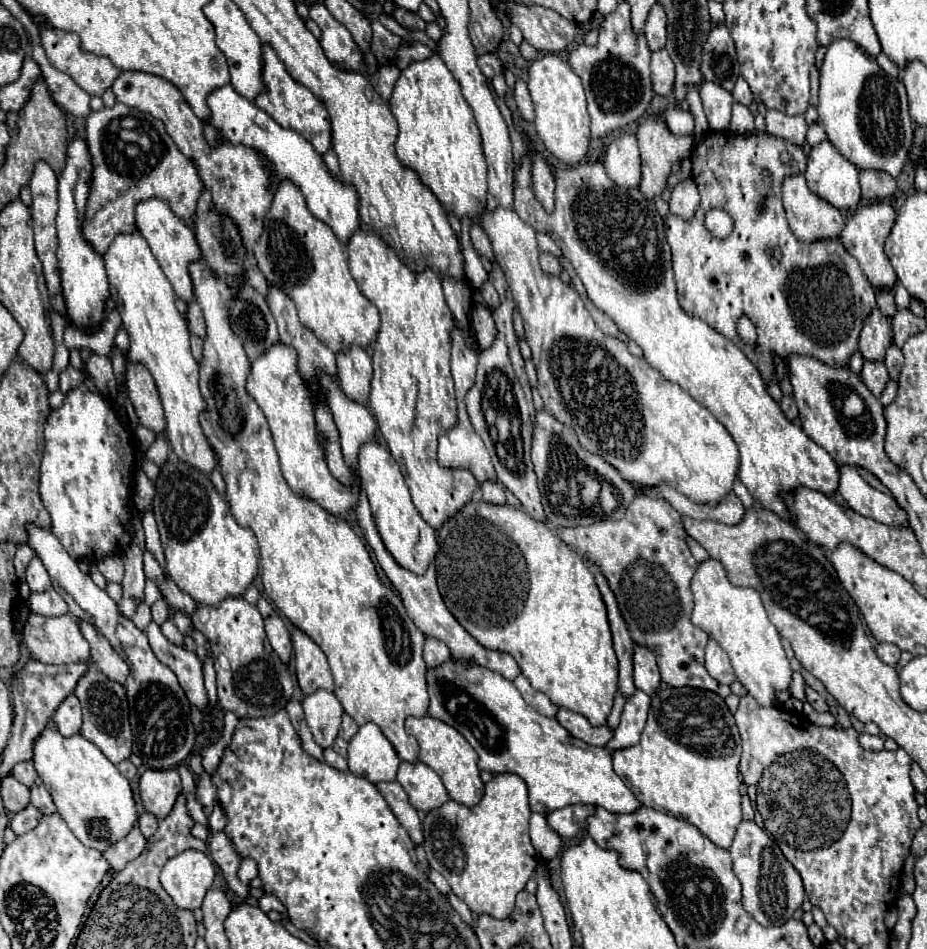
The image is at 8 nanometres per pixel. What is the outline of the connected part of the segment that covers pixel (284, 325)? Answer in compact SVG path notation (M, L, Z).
M270 286L268 304L270 304L270 310L272 310L274 320L278 322L280 342L284 342L284 344L288 344L288 346L294 346L294 348L298 350L300 372L302 372L304 380L308 382L308 386L316 392L316 390L318 390L318 376L316 376L318 372L326 372L326 374L330 374L330 376L336 376L336 356L334 356L334 352L332 352L324 342L320 342L320 340L314 336L314 332L312 332L310 328L306 328L306 326L302 326L302 324L300 324L294 302L292 302L286 294L282 294L282 290L278 290L278 288Z

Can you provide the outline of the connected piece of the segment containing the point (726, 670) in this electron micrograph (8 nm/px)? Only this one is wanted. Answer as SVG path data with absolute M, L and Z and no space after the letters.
M708 640L708 646L706 646L706 670L720 684L732 684L736 680L728 654L714 640Z

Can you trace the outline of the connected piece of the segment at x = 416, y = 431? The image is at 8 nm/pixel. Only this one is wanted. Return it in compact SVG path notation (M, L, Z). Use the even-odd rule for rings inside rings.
M358 228L346 248L350 272L364 296L378 306L382 320L372 346L374 376L368 406L406 478L416 510L430 526L440 528L478 488L468 470L442 470L437 461L438 434L454 426L458 418L450 374L452 312L444 300L440 278L430 268L420 274L412 272L372 230Z

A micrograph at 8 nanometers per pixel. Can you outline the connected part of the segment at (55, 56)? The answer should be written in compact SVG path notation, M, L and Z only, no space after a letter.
M34 14L32 20L34 20L34 24L36 24L38 30L40 30L42 48L46 50L46 56L48 56L50 64L52 64L56 70L68 74L68 76L70 76L80 88L84 88L88 94L98 94L98 96L100 96L106 88L112 86L112 82L114 82L114 78L120 74L120 70L118 70L108 58L96 56L96 54L88 52L88 50L82 50L80 38L78 38L74 32L64 32L64 30L58 30L58 28L50 28L50 26L46 24L46 18L44 18L44 16Z

